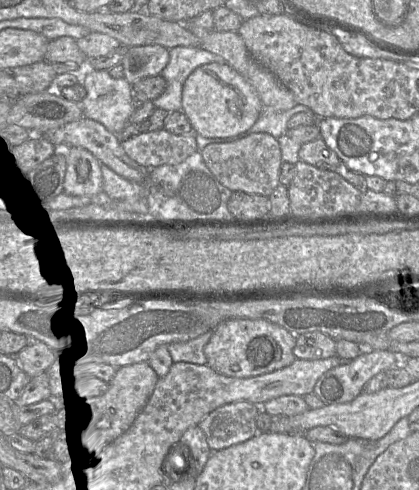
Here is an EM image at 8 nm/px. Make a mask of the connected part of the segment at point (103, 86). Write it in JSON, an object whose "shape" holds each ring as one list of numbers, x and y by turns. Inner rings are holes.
{"shape":[[84,63,81,81,86,90,86,95,81,101,83,117,101,123,113,134,120,134,130,123,130,117,134,113,131,103,131,84,125,78,113,78,108,70,85,71]]}

